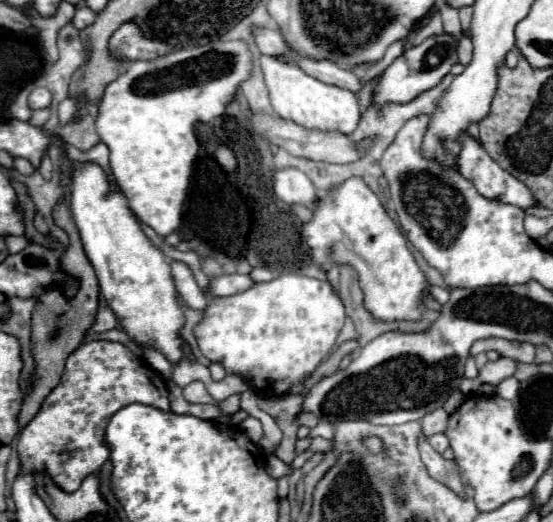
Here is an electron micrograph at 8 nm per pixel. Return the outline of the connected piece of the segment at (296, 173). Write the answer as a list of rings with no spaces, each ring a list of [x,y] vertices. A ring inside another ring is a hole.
[[[299,169],[275,171],[273,189],[275,195],[287,205],[305,205],[307,209],[313,211],[319,203],[319,191],[309,181],[309,177]]]

